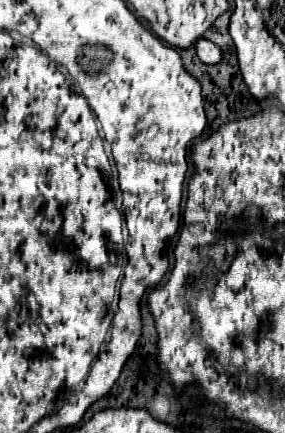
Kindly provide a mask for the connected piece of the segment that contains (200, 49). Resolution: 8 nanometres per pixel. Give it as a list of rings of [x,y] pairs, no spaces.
[[[200,37],[200,39],[194,43],[194,47],[196,47],[198,59],[200,59],[202,63],[206,63],[206,65],[214,65],[214,63],[218,63],[218,61],[222,59],[222,51],[220,51],[212,41],[208,41],[208,39],[204,39],[204,37]]]

